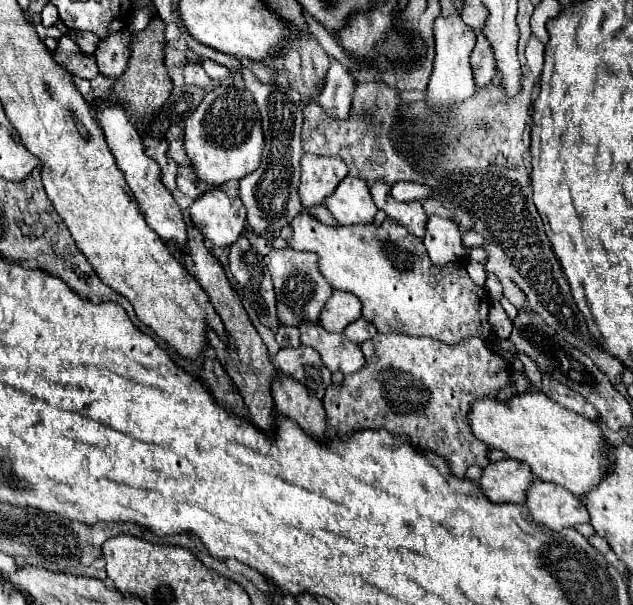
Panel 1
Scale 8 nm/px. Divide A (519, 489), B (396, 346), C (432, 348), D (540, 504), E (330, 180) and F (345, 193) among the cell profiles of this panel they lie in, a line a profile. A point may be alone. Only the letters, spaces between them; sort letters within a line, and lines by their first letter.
A
B C
D
E
F

